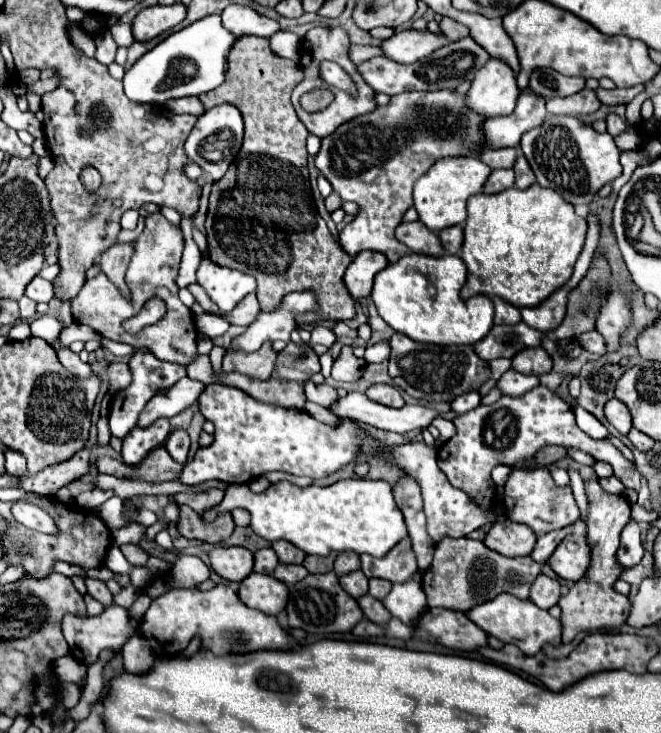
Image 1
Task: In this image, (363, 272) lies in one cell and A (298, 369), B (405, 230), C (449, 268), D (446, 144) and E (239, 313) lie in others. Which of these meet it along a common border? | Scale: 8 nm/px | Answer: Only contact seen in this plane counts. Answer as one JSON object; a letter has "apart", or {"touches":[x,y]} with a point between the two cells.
{"A":"apart","B":"apart","C":{"touches":[375,276]},"D":{"touches":[375,251]},"E":"apart"}

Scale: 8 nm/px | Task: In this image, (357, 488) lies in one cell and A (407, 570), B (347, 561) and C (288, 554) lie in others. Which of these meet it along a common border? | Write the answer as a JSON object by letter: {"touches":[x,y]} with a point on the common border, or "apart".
{"A":{"touches":[387,552]},"B":{"touches":[351,551]},"C":{"touches":[291,543]}}

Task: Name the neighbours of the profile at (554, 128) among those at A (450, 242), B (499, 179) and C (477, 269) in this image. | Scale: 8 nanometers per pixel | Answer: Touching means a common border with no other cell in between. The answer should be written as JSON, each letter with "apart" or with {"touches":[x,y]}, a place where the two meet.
{"A":"apart","B":"apart","C":{"touches":[557,193]}}

